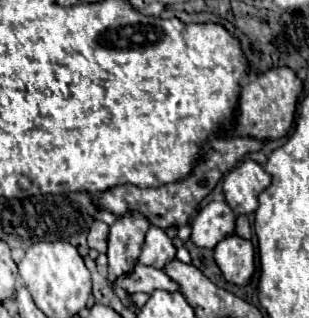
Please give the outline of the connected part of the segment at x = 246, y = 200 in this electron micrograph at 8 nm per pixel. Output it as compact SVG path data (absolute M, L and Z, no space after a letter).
M245 159L239 167L229 171L223 179L223 193L237 215L253 213L257 209L259 193L269 187L271 175L253 159Z

